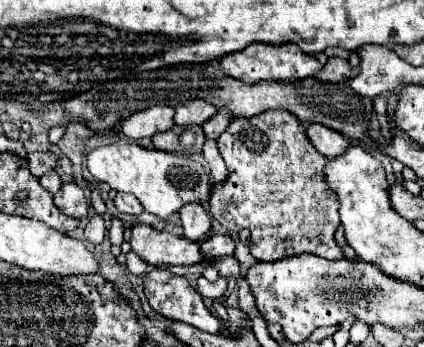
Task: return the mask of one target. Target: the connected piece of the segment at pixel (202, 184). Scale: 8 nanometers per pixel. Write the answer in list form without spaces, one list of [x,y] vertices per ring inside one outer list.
[[[119,138],[109,146],[93,148],[87,154],[87,168],[97,180],[107,182],[113,190],[131,192],[143,204],[145,212],[151,212],[161,220],[167,220],[173,212],[179,212],[181,206],[189,202],[201,204],[211,192],[209,176],[199,162],[183,154],[141,148],[137,144],[129,144],[125,138]]]

